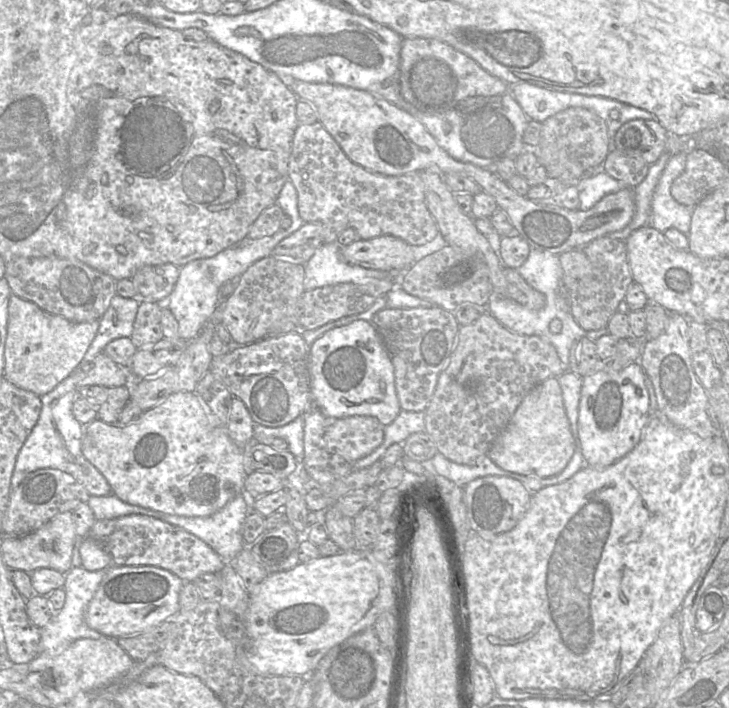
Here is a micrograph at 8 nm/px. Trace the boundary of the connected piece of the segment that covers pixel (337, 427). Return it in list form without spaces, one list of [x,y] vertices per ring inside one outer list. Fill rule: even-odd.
[[[350,416],[338,419],[329,426],[325,441],[329,450],[353,464],[382,444],[384,428],[374,417]]]

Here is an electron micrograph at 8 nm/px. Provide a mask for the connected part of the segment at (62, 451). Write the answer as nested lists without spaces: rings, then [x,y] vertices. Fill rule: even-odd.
[[[80,365],[52,391],[41,396],[41,412],[36,425],[21,447],[11,477],[11,489],[16,488],[30,473],[45,468],[58,469],[72,475],[91,496],[112,494],[112,488],[102,473],[82,453],[84,427],[73,415],[74,401],[79,397],[79,382],[85,377]]]

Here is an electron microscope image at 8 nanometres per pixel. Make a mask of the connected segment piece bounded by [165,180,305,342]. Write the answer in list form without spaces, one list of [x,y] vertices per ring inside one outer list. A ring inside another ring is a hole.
[[[289,180],[284,183],[276,204],[291,219],[292,223],[287,230],[279,230],[272,236],[259,239],[246,237],[212,257],[196,259],[180,267],[178,280],[172,293],[166,300],[165,306],[178,321],[181,339],[188,342],[195,339],[207,322],[213,318],[216,311],[218,311],[218,307],[220,307],[220,289],[226,282],[237,281],[252,264],[270,256],[272,250],[281,240],[303,226],[305,222],[299,216],[297,191]]]

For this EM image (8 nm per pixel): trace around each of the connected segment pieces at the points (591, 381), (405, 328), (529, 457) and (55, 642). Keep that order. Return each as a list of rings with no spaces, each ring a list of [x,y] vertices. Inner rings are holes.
[[[637,362],[618,372],[606,372],[599,368],[592,375],[583,377],[578,437],[587,466],[607,468],[630,453],[640,442],[650,421],[645,377],[642,366]]]
[[[441,307],[388,309],[378,311],[372,323],[394,366],[396,394],[401,410],[425,412],[440,373],[447,367],[459,333],[454,313]]]
[[[551,377],[533,388],[493,442],[488,457],[501,469],[523,476],[552,478],[569,464],[575,451],[558,378]]]
[[[72,567],[65,575],[64,591],[65,603],[62,609],[55,613],[50,622],[41,629],[40,651],[49,655],[60,654],[70,643],[81,638],[99,639],[104,637],[101,633],[91,629],[85,623],[87,607],[94,597],[106,569],[88,571],[83,567]]]

